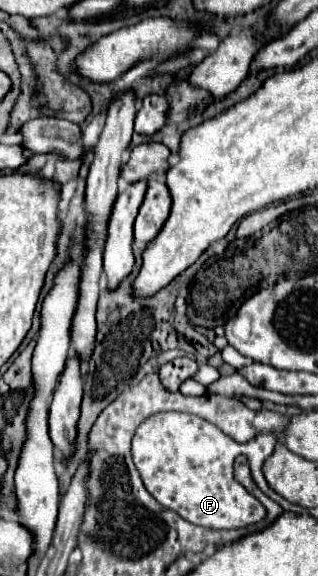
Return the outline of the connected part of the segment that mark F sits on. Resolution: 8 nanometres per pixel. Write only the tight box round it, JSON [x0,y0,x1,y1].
[132,412,266,530]

